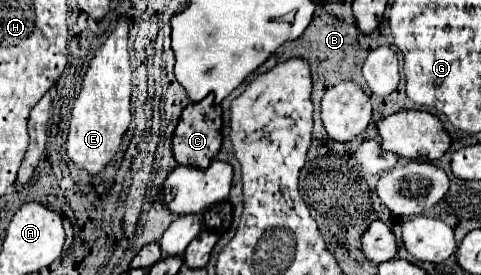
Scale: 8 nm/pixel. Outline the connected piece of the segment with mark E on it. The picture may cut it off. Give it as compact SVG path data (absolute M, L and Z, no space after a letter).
M121 18L117 22L117 28L95 52L83 76L81 92L71 108L67 154L79 168L85 168L89 174L99 174L107 166L107 162L113 160L115 152L119 150L121 138L131 122L131 64L127 52L127 36L129 20Z

